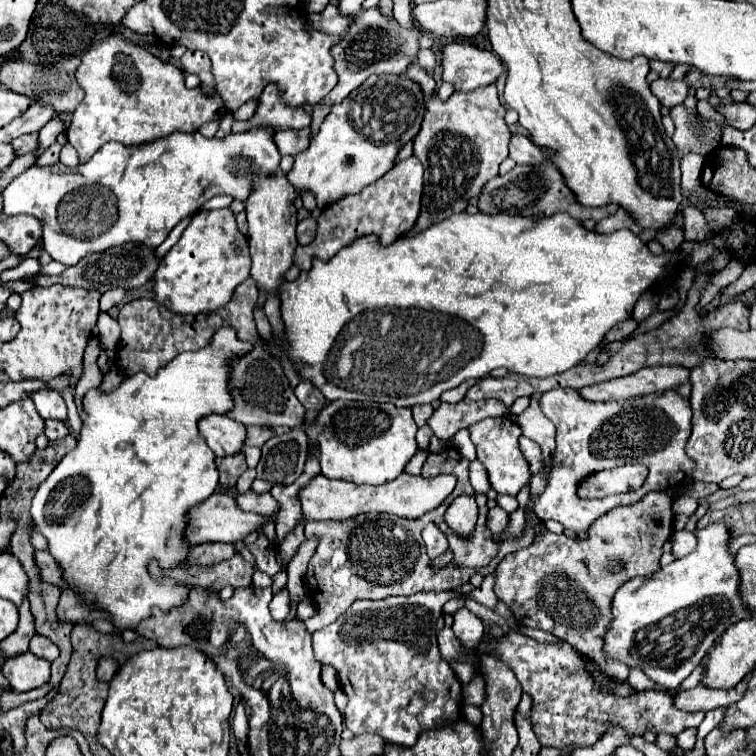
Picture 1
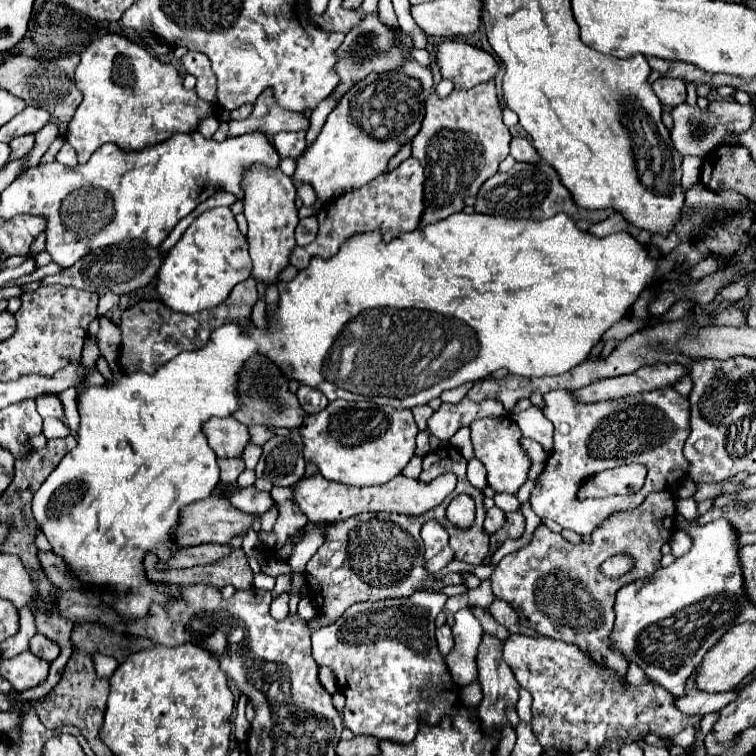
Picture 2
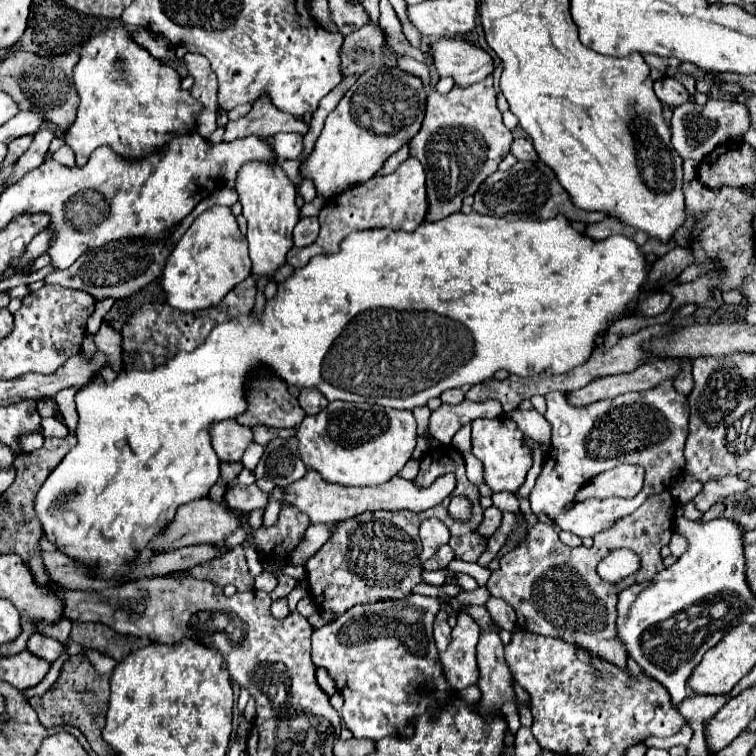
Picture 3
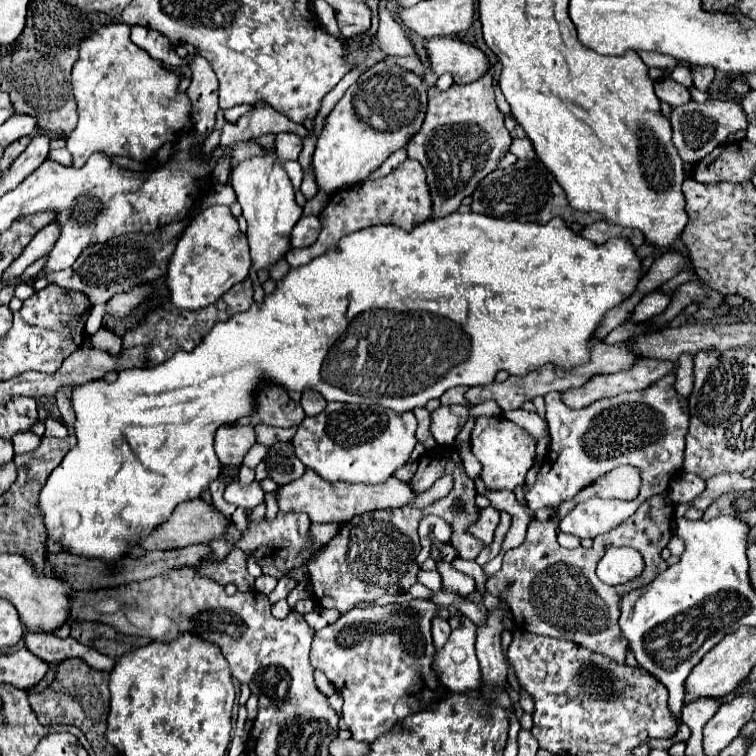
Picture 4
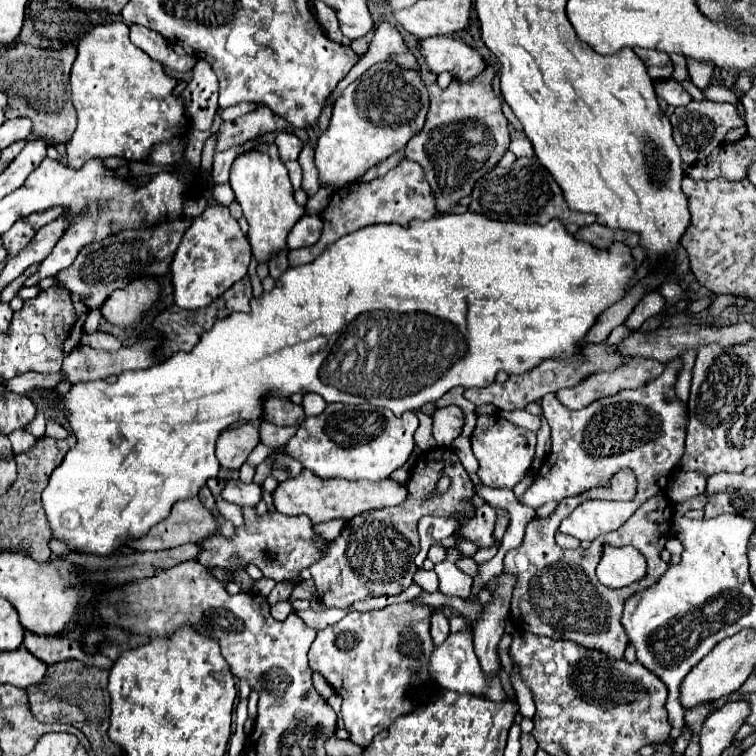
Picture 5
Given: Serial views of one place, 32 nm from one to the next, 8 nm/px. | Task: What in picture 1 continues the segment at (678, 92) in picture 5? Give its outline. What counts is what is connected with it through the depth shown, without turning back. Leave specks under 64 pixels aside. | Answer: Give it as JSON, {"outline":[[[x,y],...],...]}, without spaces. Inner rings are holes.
{"outline":[[[658,78],[652,82],[652,92],[660,100],[662,106],[672,108],[686,100],[688,96],[688,84],[684,80],[670,80],[670,78]]]}

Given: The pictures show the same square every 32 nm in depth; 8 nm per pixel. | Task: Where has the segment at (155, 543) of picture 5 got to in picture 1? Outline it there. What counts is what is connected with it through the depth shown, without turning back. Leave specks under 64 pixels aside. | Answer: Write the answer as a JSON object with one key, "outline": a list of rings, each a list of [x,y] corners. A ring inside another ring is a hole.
{"outline":[[[214,492],[204,504],[198,504],[192,510],[188,544],[244,540],[250,532],[258,530],[262,522],[264,516],[240,510],[230,494]]]}

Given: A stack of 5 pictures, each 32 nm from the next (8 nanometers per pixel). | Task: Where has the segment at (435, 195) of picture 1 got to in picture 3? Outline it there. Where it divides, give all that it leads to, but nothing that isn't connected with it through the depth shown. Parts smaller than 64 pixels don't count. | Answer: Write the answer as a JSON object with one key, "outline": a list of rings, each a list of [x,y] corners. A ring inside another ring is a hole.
{"outline":[[[492,76],[468,88],[454,86],[448,94],[428,90],[426,116],[420,132],[410,140],[410,156],[418,158],[426,170],[428,190],[428,222],[442,220],[460,210],[462,200],[472,196],[480,182],[496,172],[500,160],[508,154],[512,144],[510,130],[502,124],[502,112],[496,106],[496,90]]]}

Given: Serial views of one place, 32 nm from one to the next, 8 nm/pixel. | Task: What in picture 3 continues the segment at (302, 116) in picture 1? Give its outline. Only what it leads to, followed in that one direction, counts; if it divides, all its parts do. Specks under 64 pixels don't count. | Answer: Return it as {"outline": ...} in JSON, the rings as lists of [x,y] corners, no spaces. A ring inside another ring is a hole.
{"outline":[[[262,96],[254,102],[246,116],[226,124],[222,142],[232,142],[244,136],[274,136],[278,132],[298,132],[304,136],[308,132],[308,124],[286,112],[280,112],[266,96]]]}

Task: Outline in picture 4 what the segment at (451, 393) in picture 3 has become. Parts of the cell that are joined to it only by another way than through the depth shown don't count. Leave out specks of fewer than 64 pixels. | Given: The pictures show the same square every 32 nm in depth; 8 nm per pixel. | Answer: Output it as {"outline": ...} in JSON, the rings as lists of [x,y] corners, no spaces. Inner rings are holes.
{"outline":[[[452,388],[452,390],[444,392],[442,398],[440,398],[440,404],[442,404],[442,406],[446,406],[446,404],[464,404],[464,406],[468,406],[470,402],[464,398],[464,392],[466,392],[466,390],[468,390],[468,388]]]}

